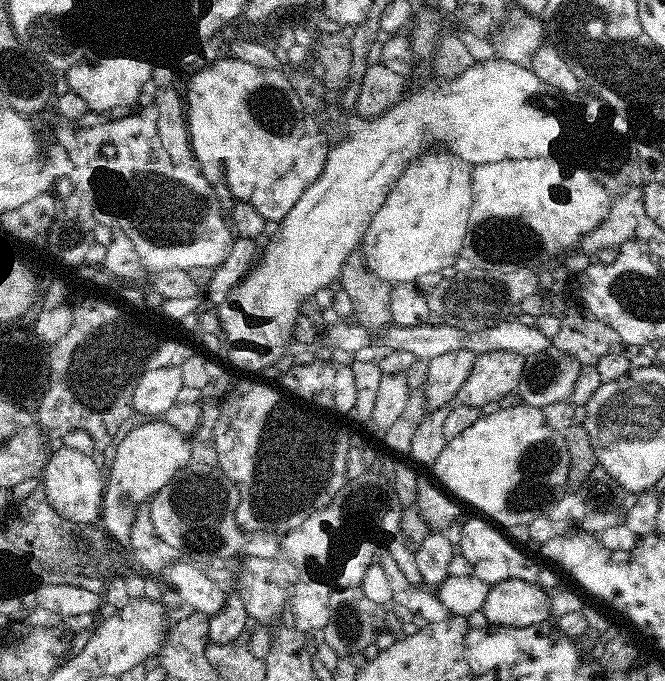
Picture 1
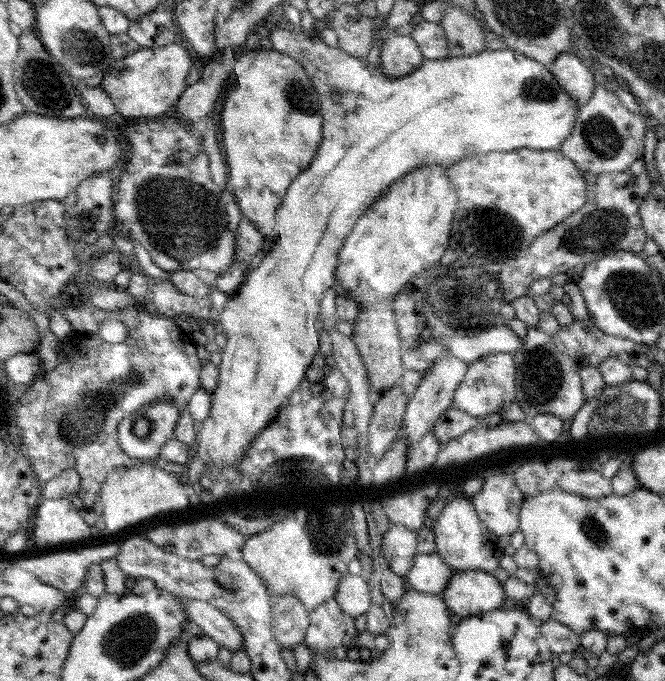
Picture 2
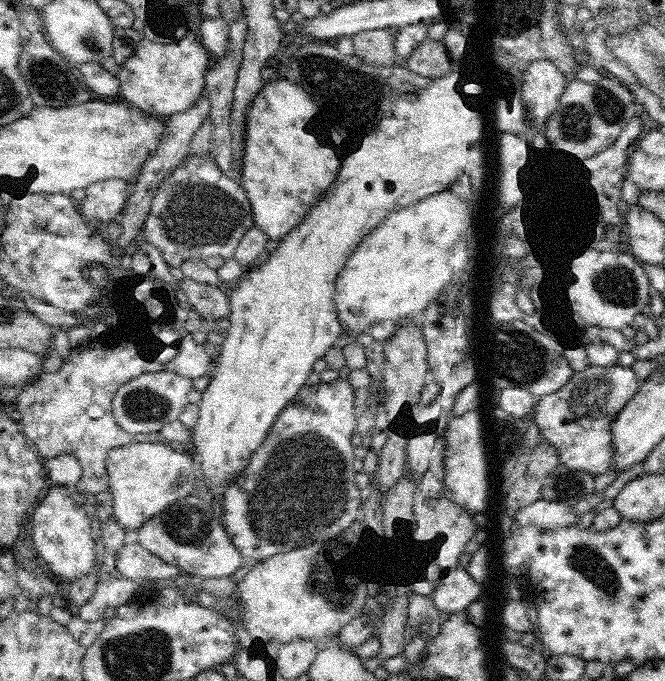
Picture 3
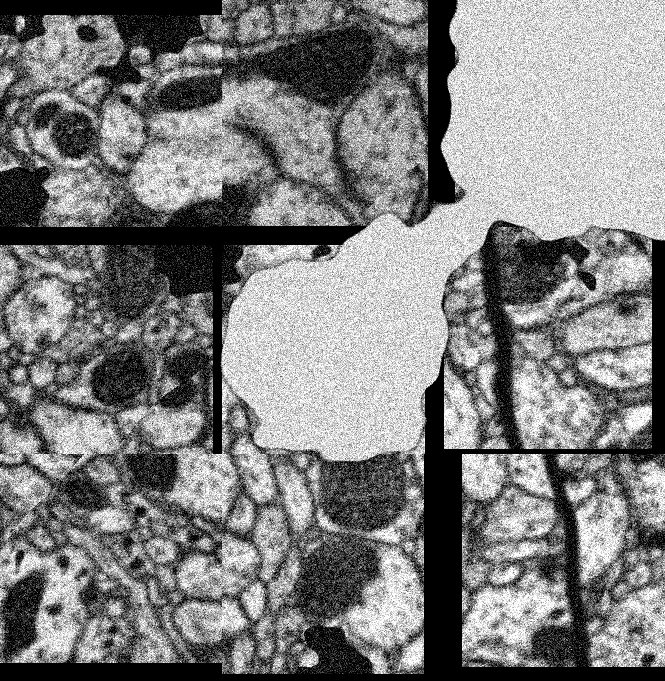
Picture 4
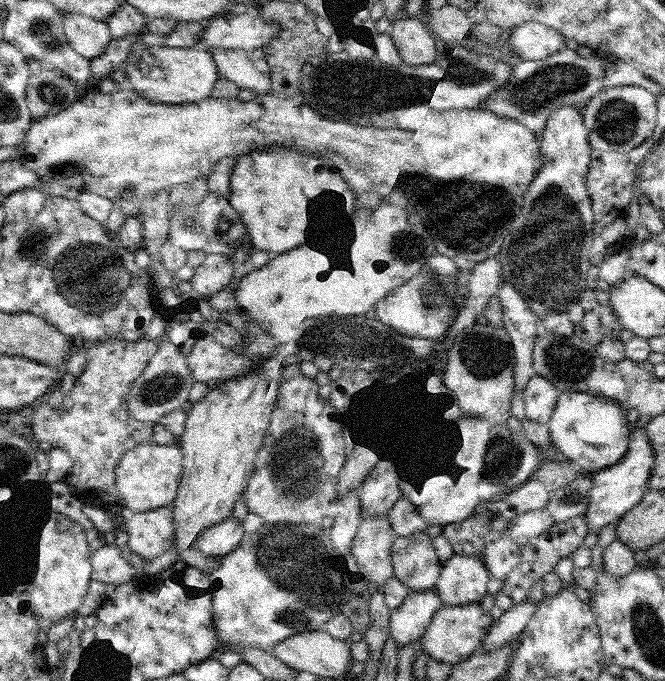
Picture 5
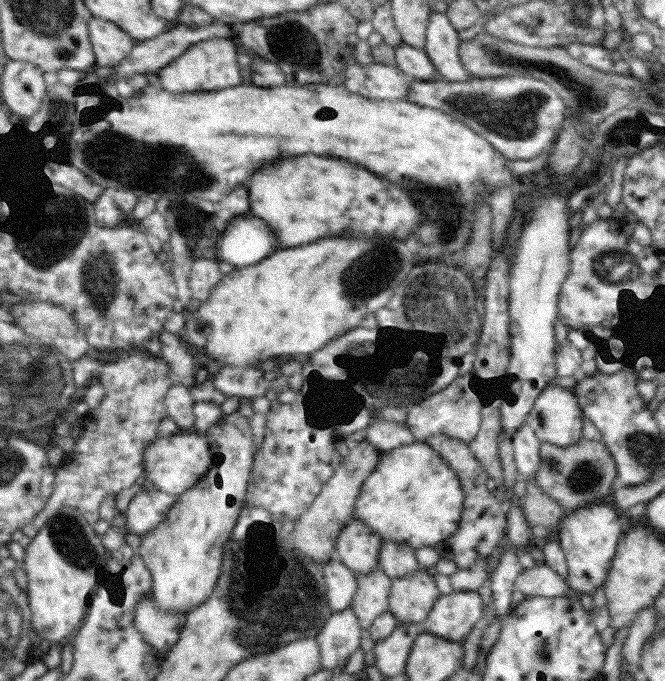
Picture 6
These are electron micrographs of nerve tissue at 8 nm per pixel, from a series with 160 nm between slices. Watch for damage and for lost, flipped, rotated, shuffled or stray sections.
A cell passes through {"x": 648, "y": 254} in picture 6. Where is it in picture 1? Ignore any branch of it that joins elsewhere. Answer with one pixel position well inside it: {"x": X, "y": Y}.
{"x": 659, "y": 207}

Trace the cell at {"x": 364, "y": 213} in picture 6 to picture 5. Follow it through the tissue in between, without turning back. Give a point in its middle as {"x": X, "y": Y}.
{"x": 285, "y": 195}

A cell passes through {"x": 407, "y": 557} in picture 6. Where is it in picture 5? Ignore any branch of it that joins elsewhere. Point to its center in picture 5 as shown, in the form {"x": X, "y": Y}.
{"x": 406, "y": 518}

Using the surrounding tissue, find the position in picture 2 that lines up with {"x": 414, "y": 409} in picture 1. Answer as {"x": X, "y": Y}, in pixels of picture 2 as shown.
{"x": 414, "y": 410}

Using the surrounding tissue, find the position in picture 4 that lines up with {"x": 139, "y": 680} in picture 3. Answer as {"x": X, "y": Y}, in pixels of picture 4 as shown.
{"x": 561, "y": 662}

